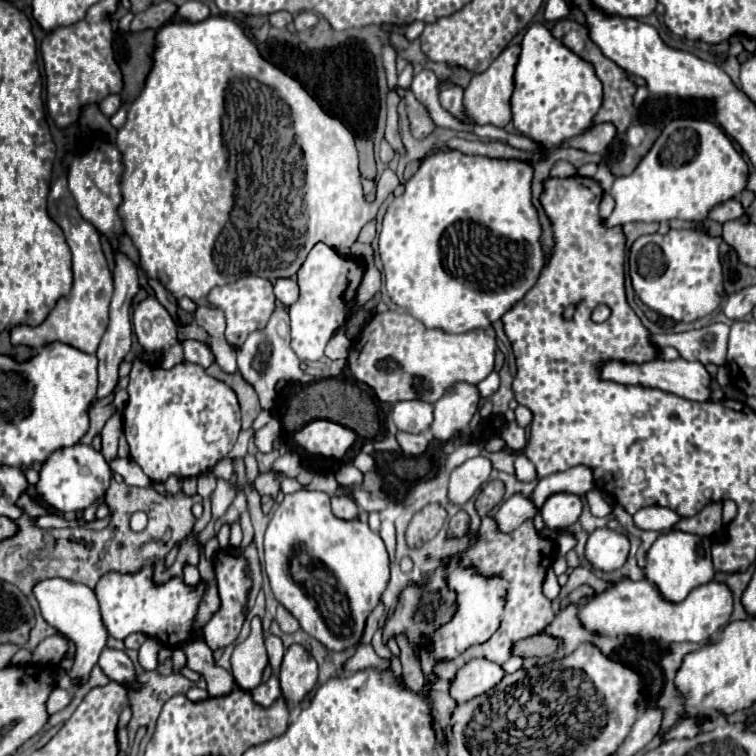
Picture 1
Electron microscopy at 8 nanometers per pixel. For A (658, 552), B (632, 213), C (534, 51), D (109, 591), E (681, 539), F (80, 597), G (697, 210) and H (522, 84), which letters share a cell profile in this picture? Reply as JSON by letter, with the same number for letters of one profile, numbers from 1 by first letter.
{"A":1,"B":2,"C":3,"D":4,"E":1,"F":5,"G":2,"H":3}

